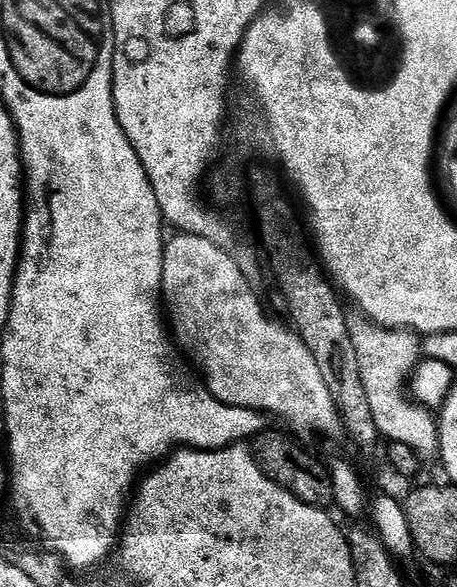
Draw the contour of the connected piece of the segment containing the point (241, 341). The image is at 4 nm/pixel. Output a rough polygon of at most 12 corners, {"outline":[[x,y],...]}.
{"outline":[[174,234],[161,294],[227,405],[342,434],[311,349],[239,265]]}

